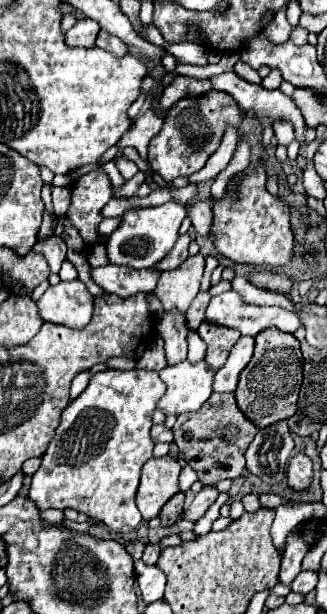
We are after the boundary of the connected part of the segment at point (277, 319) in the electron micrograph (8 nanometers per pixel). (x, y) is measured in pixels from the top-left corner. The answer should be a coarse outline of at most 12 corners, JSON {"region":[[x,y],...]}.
{"region":[[234,289],[212,297],[206,321],[258,335],[294,333],[296,313],[246,303]]}

